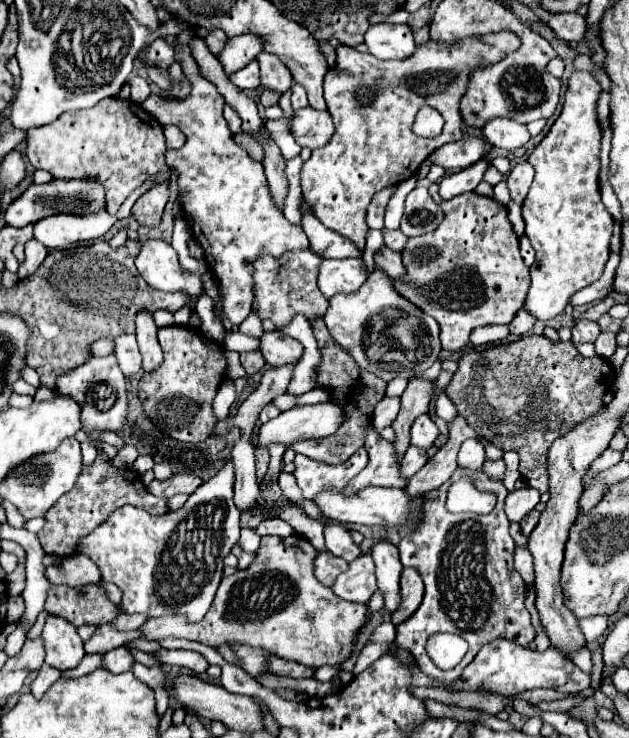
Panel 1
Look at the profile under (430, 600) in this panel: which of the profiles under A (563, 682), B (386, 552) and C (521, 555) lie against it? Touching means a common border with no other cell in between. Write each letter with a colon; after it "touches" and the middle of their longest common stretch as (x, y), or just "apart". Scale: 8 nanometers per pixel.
A: touches (481, 648)
B: touches (398, 556)
C: touches (517, 569)

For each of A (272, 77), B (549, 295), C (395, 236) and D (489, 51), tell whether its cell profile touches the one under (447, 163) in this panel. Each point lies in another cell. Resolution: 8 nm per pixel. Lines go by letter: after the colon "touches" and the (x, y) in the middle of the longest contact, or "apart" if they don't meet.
A: apart
B: apart
C: apart
D: touches (445, 144)

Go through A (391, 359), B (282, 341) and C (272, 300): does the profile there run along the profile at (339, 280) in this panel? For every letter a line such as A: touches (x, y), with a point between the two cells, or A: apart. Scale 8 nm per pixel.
A: touches (350, 292)
B: apart
C: touches (317, 283)

